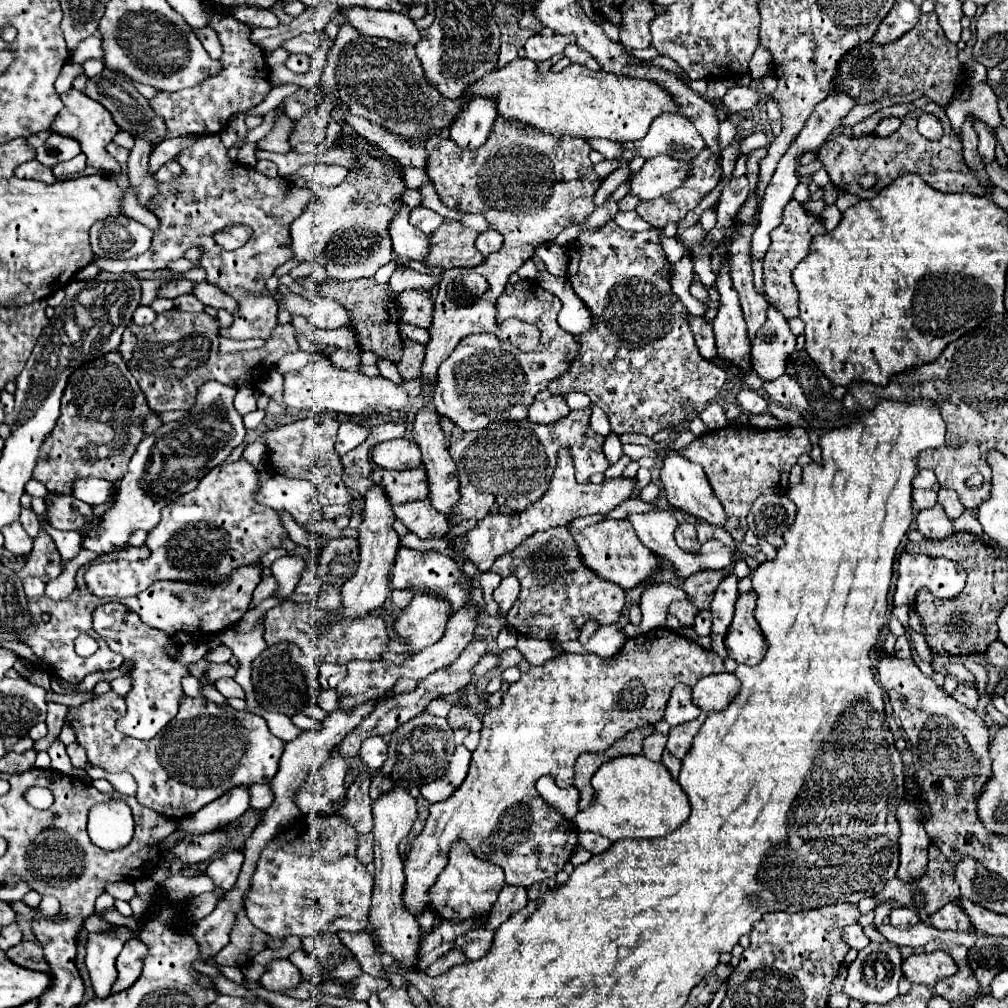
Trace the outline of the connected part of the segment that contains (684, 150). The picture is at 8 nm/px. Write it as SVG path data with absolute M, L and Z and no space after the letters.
M663 114L663 116L657 116L647 132L647 136L639 142L615 142L615 140L603 140L603 138L597 138L597 140L587 140L597 152L601 152L605 158L615 158L619 160L619 166L615 172L611 172L607 178L603 178L601 186L599 186L599 192L595 192L595 208L599 208L607 196L611 196L621 184L625 184L625 174L627 174L627 162L635 156L643 156L643 158L653 158L657 154L667 154L667 156L675 156L677 160L691 160L695 158L703 148L705 148L705 142L703 138L699 136L699 132L693 128L693 124L685 118L685 116L675 116L675 114Z

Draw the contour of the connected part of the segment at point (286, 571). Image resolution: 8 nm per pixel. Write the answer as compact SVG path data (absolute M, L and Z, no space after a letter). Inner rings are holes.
M285 556L285 558L275 560L271 570L273 570L273 576L279 586L273 592L273 598L289 598L299 582L299 576L305 566L307 566L305 556Z

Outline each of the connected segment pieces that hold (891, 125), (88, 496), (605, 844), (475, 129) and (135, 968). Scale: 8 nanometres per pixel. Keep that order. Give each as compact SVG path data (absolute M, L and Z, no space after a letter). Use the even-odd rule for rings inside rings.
M883 118L881 122L879 122L879 126L877 126L877 134L881 134L881 136L887 136L887 134L891 134L891 132L895 132L897 128L899 128L899 124L901 124L901 120L899 118Z
M83 478L81 482L77 480L77 486L73 488L73 494L81 502L97 506L97 504L107 504L111 500L111 496L113 496L113 490L115 490L115 484L111 484L109 480Z
M581 832L579 834L579 844L591 854L601 854L611 846L611 840L603 838L603 836L595 834L595 832Z
M473 96L469 106L451 126L451 140L455 140L455 144L459 144L459 148L463 150L475 150L483 146L483 142L487 142L495 118L495 102L481 96Z
M129 940L121 954L117 956L117 980L113 984L113 992L121 992L125 988L129 988L141 974L141 966L143 966L143 958L147 956L147 948L137 940Z

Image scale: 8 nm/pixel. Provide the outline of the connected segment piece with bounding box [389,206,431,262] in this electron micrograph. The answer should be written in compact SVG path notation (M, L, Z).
M403 206L389 226L393 250L401 260L425 262L429 252L429 236L409 224L409 208Z

